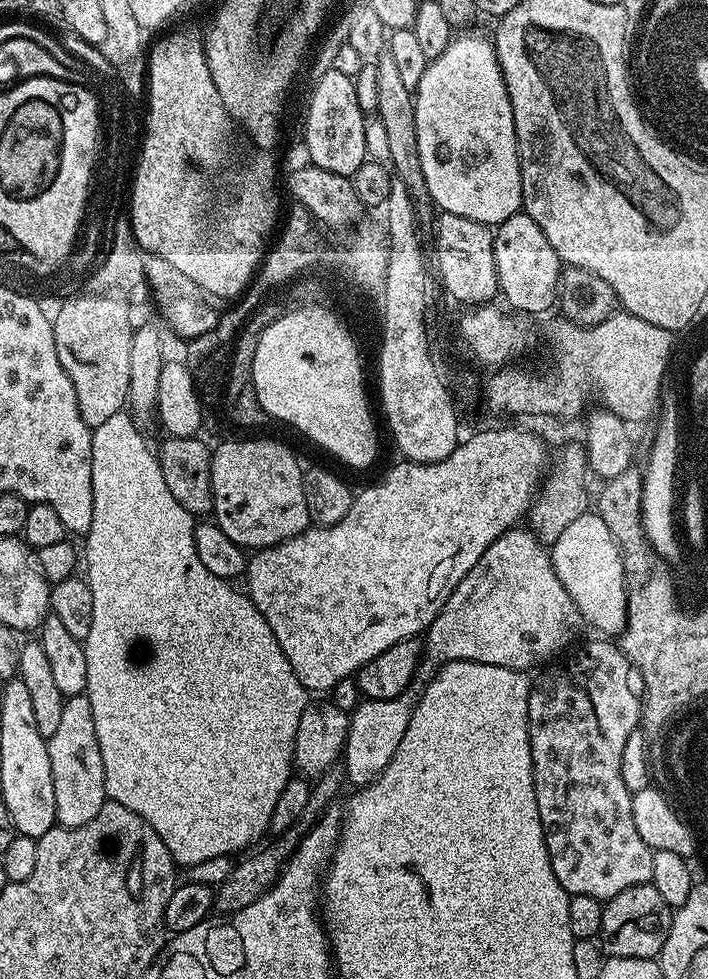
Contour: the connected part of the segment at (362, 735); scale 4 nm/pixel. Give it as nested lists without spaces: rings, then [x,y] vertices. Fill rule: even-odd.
[[[409,690],[389,700],[361,699],[360,704],[348,718],[348,733],[344,743],[342,763],[346,769],[346,780],[349,785],[363,786],[372,784],[390,766],[394,750],[402,743],[406,735],[406,726],[410,726],[412,711],[418,699],[415,691]]]

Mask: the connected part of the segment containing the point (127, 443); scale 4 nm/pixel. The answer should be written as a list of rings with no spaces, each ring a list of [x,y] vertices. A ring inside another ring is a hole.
[[[121,410],[92,429],[94,518],[83,541],[84,548],[82,544],[82,564],[88,567],[86,579],[90,594],[94,594],[94,619],[90,621],[90,634],[82,641],[86,654],[86,695],[94,709],[94,731],[98,733],[98,746],[102,750],[108,799],[144,819],[154,834],[166,842],[166,850],[170,850],[177,865],[191,866],[210,858],[232,856],[243,848],[251,849],[251,844],[264,831],[269,831],[278,794],[282,794],[286,782],[294,776],[294,738],[298,734],[298,718],[302,718],[302,710],[310,703],[310,693],[298,682],[294,666],[286,662],[286,654],[282,654],[282,646],[278,646],[278,638],[274,638],[274,630],[270,630],[270,622],[262,618],[258,606],[241,589],[239,592],[232,588],[236,586],[218,578],[218,574],[210,574],[202,566],[202,558],[198,558],[194,546],[197,521],[170,494],[157,453],[144,441],[131,419],[127,411]]]

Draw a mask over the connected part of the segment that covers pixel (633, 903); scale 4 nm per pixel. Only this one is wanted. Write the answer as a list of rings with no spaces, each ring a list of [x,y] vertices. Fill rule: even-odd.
[[[651,882],[622,890],[622,894],[604,904],[599,939],[602,941],[605,957],[621,956],[647,960],[659,957],[666,942],[666,934],[670,934],[673,911],[666,898],[658,894]]]

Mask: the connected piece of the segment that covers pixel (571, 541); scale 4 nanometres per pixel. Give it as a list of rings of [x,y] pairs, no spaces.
[[[596,512],[580,515],[551,545],[550,555],[555,573],[583,621],[606,636],[623,633],[627,618],[623,560],[618,542],[604,520]]]

